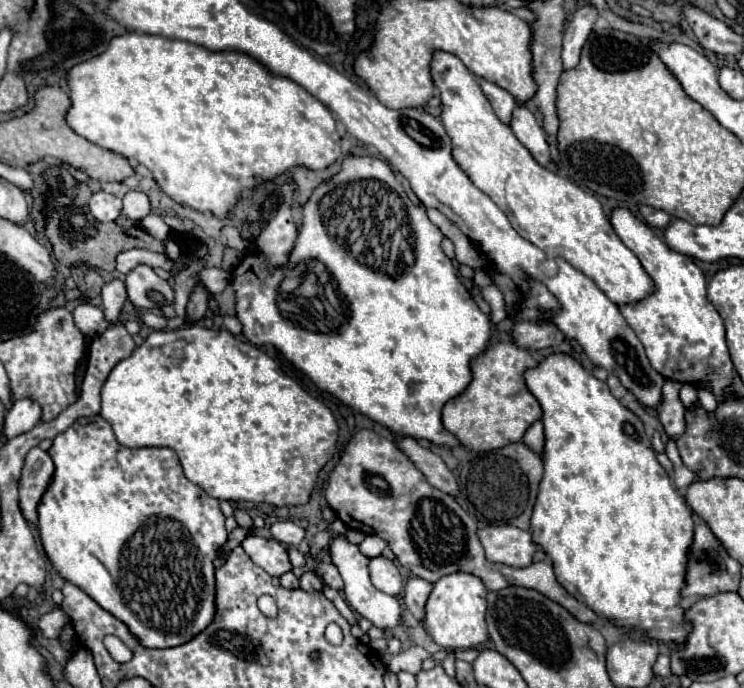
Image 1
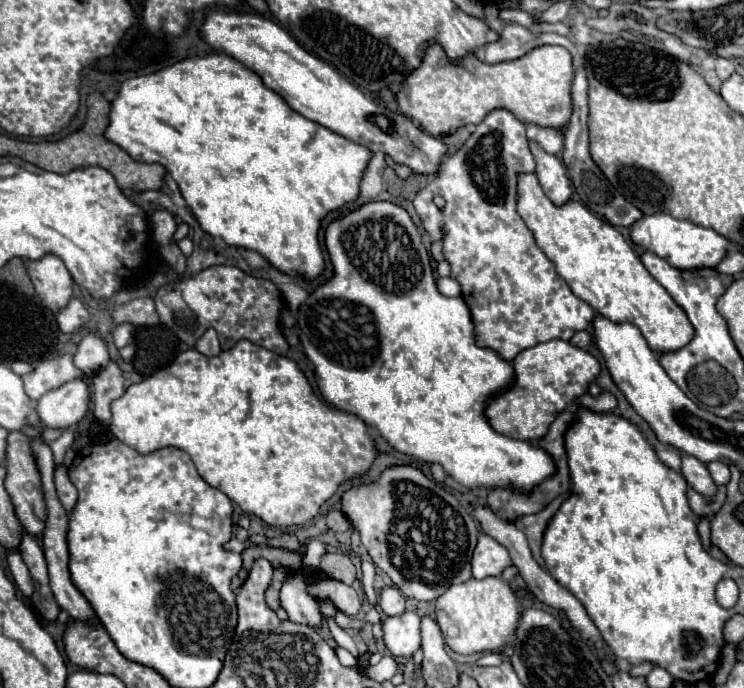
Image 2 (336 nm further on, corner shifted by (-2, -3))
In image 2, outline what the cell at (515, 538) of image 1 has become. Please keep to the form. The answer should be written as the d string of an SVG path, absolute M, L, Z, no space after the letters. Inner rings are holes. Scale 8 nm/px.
M480 534L472 556L472 576L476 580L488 578L488 576L500 576L502 570L510 564L512 562L510 562L508 550L500 546L494 538Z

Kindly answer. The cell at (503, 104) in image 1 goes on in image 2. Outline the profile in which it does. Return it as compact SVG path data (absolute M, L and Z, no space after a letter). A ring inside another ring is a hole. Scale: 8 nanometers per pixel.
M492 110L476 126L476 132L464 142L464 146L440 162L438 174L414 198L414 208L422 220L424 230L430 234L430 242L442 242L442 254L452 268L450 276L462 288L462 298L466 300L472 314L476 344L494 350L506 362L512 362L516 354L540 342L554 338L570 340L576 332L586 330L596 316L594 308L574 296L568 284L558 276L554 264L538 248L532 232L516 212L518 174L536 170L524 130L524 124L516 120L512 112ZM436 194L446 200L444 208L438 208L432 202Z

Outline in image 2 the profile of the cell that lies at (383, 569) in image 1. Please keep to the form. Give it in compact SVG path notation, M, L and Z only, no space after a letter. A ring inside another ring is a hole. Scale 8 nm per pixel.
M388 586L380 592L380 606L386 616L400 616L404 612L404 604L402 594L394 586Z

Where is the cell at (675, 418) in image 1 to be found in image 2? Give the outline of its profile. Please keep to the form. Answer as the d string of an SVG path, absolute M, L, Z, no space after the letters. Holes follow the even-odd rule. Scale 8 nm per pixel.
M682 456L682 474L688 480L688 484L702 494L708 502L714 498L716 494L716 484L708 472L708 466L700 460L696 460L694 456Z

